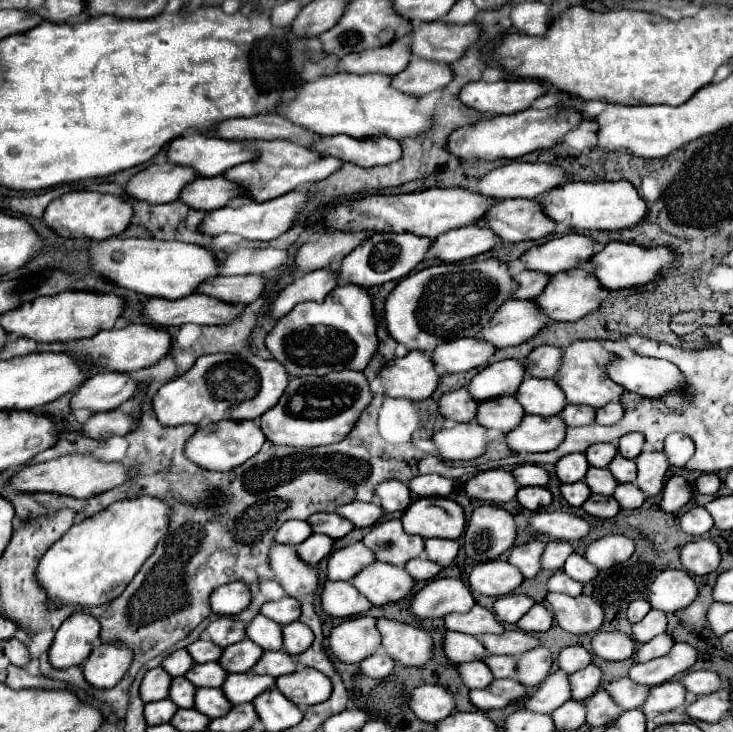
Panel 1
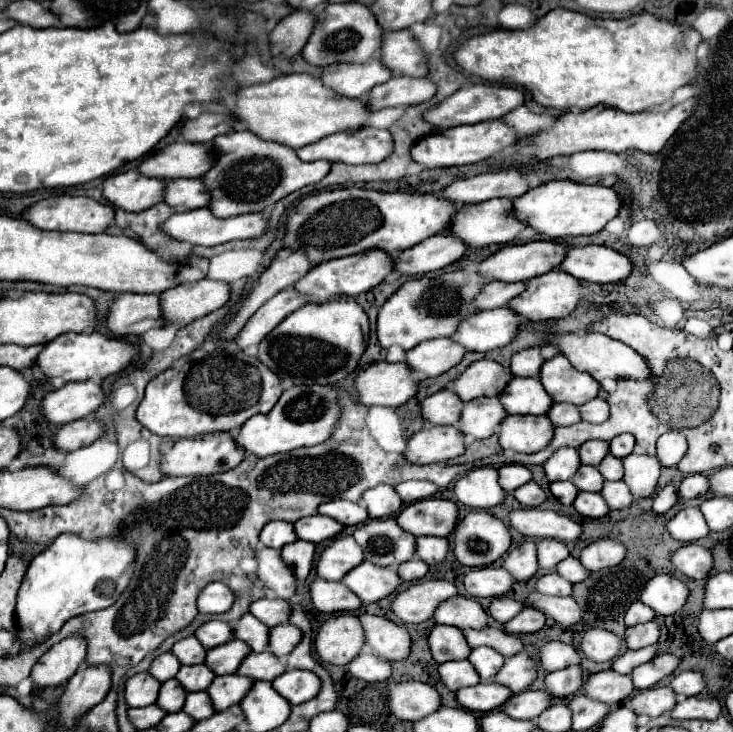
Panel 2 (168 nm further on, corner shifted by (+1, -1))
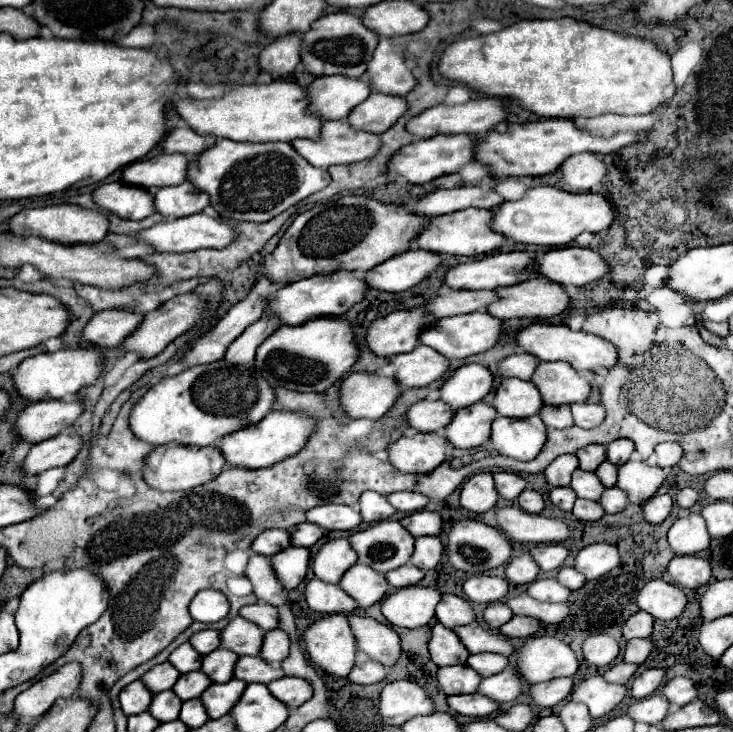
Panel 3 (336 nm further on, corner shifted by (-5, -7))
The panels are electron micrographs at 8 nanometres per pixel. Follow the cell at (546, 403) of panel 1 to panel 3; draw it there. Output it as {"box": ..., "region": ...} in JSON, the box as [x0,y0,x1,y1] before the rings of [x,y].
{"box":[494,378,544,418],"region":[[[504,378],[496,388],[494,406],[500,416],[528,418],[540,412],[540,408],[544,406],[544,400],[534,382]]]}

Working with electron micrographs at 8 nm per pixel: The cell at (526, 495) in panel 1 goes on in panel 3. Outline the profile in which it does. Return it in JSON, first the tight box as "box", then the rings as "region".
{"box":[518,488,544,514],"region":[[[526,488],[520,496],[518,496],[518,504],[522,510],[526,512],[532,512],[532,514],[538,514],[542,512],[544,508],[544,498],[538,490],[532,490],[532,488]]]}

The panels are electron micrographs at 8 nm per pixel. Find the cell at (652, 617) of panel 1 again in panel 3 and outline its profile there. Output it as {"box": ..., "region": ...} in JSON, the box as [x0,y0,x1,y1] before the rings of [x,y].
{"box":[624,638,654,664],"region":[[[632,638],[626,644],[626,652],[624,652],[624,660],[626,662],[634,662],[634,664],[642,664],[648,654],[652,652],[654,644],[650,638]]]}

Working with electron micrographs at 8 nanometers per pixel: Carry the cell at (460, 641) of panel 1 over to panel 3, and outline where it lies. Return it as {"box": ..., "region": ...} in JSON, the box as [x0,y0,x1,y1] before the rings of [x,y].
{"box":[428,622,470,666],"region":[[[440,622],[432,628],[432,638],[428,642],[428,650],[430,650],[432,662],[436,666],[466,664],[466,658],[470,656],[470,652],[458,640],[456,632],[450,628],[444,628]]]}

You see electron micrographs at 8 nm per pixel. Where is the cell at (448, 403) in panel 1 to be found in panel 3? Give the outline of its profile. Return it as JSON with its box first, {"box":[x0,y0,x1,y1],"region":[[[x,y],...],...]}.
{"box":[408,400,454,432],"region":[[[422,400],[410,406],[408,424],[418,432],[442,432],[452,420],[454,410],[442,400]]]}

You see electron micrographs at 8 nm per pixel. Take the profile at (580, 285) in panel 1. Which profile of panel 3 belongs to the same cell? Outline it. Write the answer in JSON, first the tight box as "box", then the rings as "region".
{"box":[488,276,570,320],"region":[[[536,276],[528,282],[520,282],[508,288],[496,288],[496,292],[500,292],[500,300],[492,304],[488,312],[500,320],[544,320],[570,308],[570,296],[564,286],[548,280],[546,276]]]}

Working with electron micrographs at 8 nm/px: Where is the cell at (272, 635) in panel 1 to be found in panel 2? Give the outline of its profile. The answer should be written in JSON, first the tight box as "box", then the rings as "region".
{"box":[234,614,270,652],"region":[[[244,614],[236,624],[234,624],[234,638],[246,642],[252,652],[264,652],[268,648],[268,634],[270,630],[258,622],[252,614]]]}

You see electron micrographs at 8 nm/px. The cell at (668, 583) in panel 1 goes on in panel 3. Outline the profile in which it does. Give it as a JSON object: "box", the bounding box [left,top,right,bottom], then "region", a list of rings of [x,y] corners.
{"box":[638,580,686,620],"region":[[[650,580],[640,590],[638,606],[658,620],[674,620],[684,612],[686,594],[664,580]]]}

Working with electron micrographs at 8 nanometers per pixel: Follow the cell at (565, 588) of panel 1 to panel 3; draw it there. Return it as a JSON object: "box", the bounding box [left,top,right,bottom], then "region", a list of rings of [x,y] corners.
{"box":[528,578,570,602],"region":[[[544,578],[544,580],[532,582],[528,586],[528,594],[540,602],[566,602],[570,596],[570,590],[562,586],[556,578]]]}

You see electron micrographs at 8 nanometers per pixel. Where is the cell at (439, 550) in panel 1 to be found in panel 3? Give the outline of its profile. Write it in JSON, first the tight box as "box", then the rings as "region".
{"box":[410,536,444,570],"region":[[[422,536],[416,538],[416,550],[412,554],[410,564],[422,570],[432,570],[440,564],[440,558],[444,554],[444,544],[436,536]]]}

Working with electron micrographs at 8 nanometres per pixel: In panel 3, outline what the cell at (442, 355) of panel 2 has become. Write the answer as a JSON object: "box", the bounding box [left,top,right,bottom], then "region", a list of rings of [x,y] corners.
{"box":[390,344,450,388],"region":[[[418,344],[412,352],[392,356],[390,362],[398,368],[396,380],[402,388],[422,388],[440,380],[450,370],[450,360],[430,346]]]}

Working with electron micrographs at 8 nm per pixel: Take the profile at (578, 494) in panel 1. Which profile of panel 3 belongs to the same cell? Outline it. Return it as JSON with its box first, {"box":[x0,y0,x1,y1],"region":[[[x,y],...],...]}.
{"box":[550,488,576,510],"region":[[[552,488],[550,490],[550,500],[554,506],[558,506],[560,510],[572,510],[574,502],[576,502],[576,494],[572,492],[572,488]]]}

